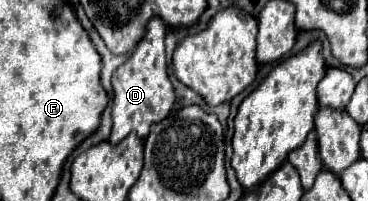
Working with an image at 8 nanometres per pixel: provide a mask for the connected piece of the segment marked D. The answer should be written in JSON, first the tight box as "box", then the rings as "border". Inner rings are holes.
{"box":[110,17,176,145],"border":[[[152,17],[148,21],[148,31],[146,37],[140,41],[132,57],[116,69],[112,75],[112,87],[114,87],[114,103],[112,103],[112,133],[110,133],[110,143],[118,145],[124,137],[134,133],[140,139],[146,139],[152,125],[168,117],[176,95],[174,87],[168,79],[168,67],[166,67],[166,51],[164,51],[164,35],[166,35],[166,25],[160,21],[160,17]]]}

